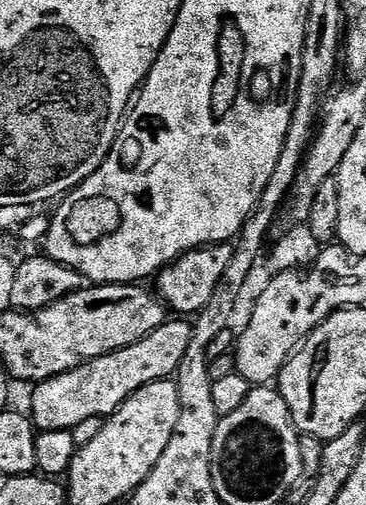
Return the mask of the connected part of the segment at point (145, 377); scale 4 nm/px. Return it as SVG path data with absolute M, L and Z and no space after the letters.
M179 317L168 318L149 337L129 345L125 349L117 349L105 357L97 357L71 371L61 373L52 379L45 379L34 388L31 395L31 411L29 418L39 431L70 431L71 428L81 425L89 417L106 417L118 409L137 389L149 385L158 379L170 379L175 370L181 365L181 357L185 357L185 349L189 346L191 323Z

